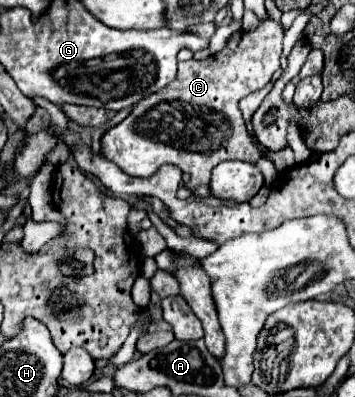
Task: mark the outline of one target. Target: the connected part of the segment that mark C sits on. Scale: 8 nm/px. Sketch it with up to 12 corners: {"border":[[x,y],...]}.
{"border":[[282,26],[234,34],[102,136],[138,178],[210,184],[256,162],[238,102],[280,68]]}

